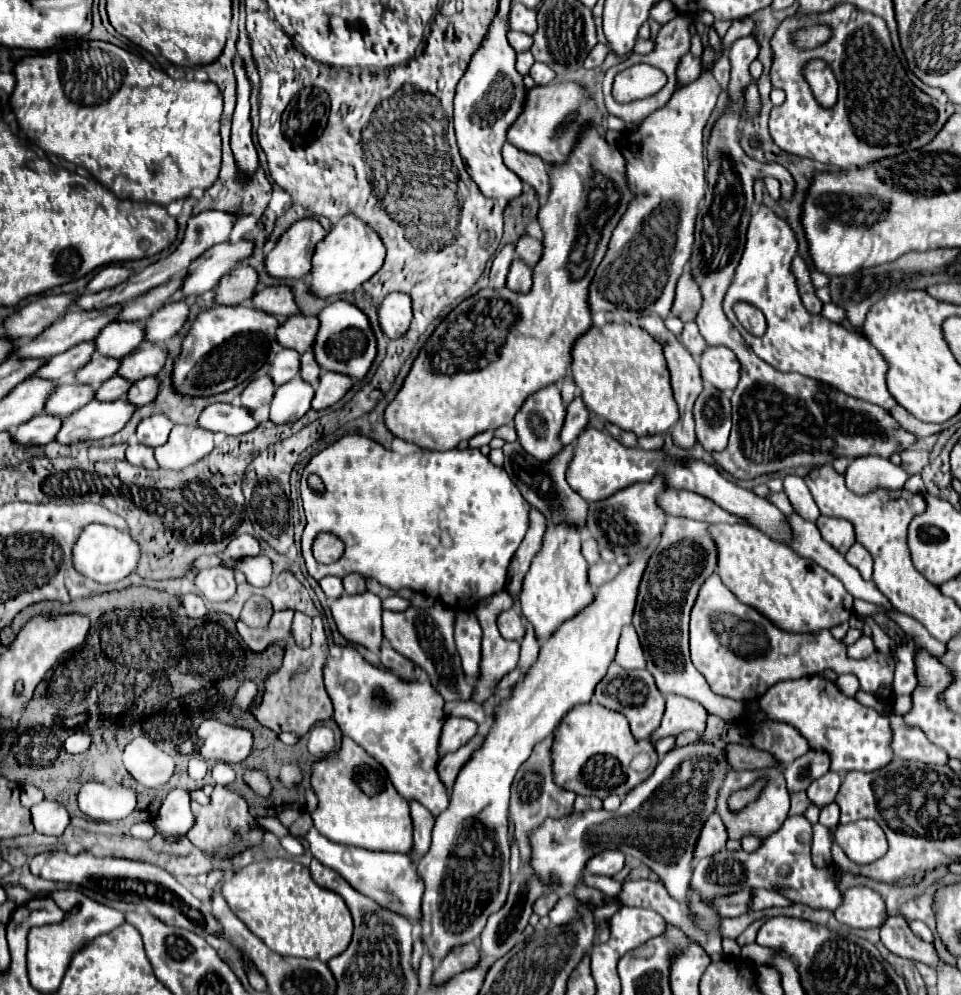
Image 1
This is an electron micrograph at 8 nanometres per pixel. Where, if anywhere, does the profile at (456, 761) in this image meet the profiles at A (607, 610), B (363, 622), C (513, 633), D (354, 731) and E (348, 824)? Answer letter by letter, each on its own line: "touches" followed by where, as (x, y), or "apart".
A: touches (468, 761)
B: apart
C: apart
D: touches (440, 777)
E: apart

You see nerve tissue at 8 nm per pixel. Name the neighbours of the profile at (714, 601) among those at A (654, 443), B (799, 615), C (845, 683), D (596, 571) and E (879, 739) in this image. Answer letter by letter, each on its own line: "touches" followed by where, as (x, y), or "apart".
A: apart
B: touches (762, 613)
C: touches (854, 678)
D: apart
E: touches (787, 680)

